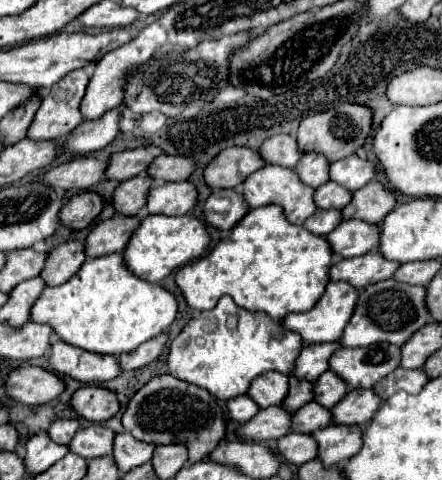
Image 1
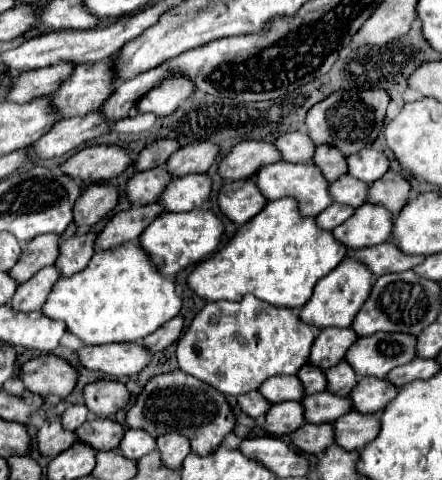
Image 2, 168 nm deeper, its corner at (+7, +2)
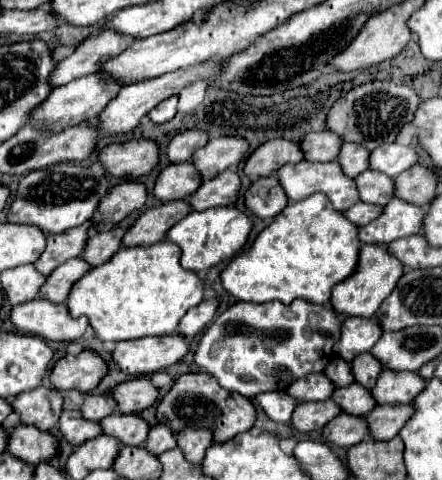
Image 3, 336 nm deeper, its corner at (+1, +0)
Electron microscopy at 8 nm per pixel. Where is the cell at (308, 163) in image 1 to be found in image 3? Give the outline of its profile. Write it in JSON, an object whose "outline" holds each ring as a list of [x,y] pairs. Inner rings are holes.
{"outline":[[[343,144],[339,150],[339,156],[337,156],[337,162],[341,164],[343,172],[349,172],[345,176],[355,178],[357,174],[361,174],[363,170],[369,168],[367,156],[369,156],[369,152],[365,148],[361,148],[359,144]]]}

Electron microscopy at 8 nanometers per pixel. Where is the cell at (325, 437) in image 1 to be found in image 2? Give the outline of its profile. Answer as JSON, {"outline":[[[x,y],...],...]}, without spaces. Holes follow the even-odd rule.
{"outline":[[[349,412],[335,422],[335,442],[345,450],[361,450],[379,434],[379,416]]]}

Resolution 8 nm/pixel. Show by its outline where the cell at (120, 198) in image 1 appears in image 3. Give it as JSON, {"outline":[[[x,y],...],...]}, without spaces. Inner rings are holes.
{"outline":[[[189,162],[169,164],[159,172],[153,186],[153,196],[161,202],[181,200],[189,196],[189,192],[195,192],[199,184],[201,184],[201,176]]]}

